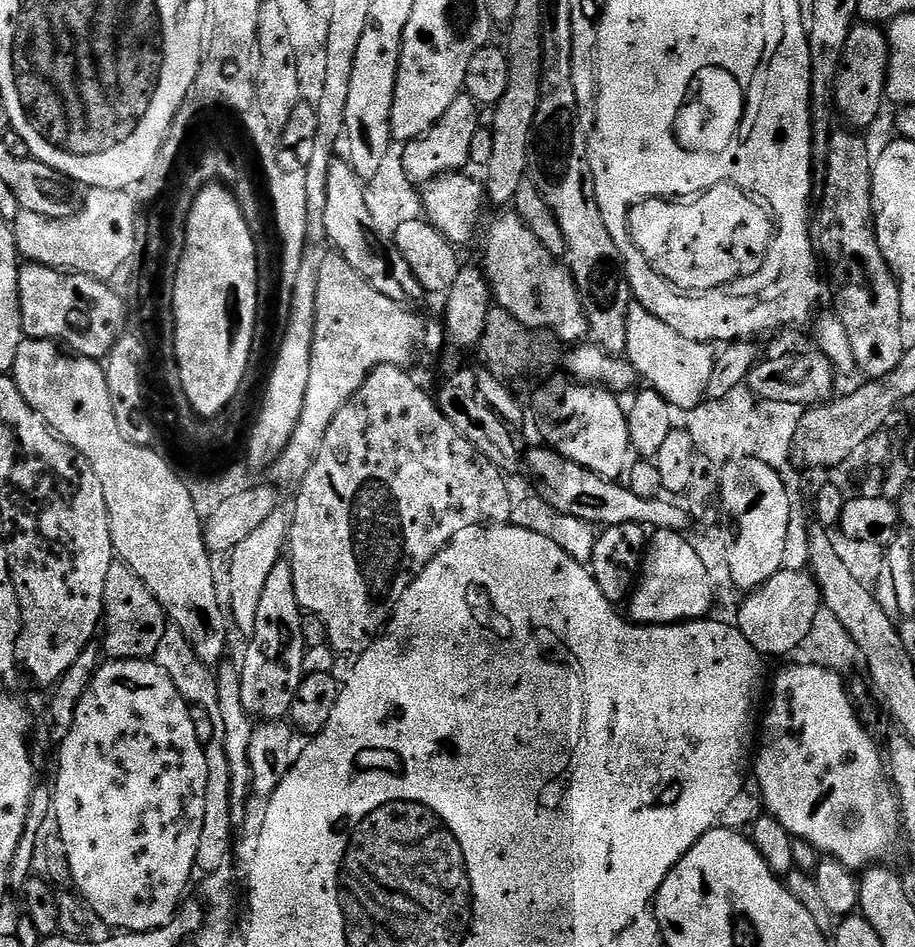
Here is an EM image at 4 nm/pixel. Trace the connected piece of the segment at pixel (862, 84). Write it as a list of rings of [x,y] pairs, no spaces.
[[[860,22],[849,32],[836,75],[834,108],[853,124],[853,129],[870,127],[880,112],[880,103],[885,103],[889,55],[888,37],[883,27]]]

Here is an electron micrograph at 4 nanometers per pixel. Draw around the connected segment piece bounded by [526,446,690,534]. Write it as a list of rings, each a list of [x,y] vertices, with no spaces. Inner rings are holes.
[[[539,446],[540,448],[532,448],[526,452],[526,468],[529,468],[540,481],[537,482],[536,488],[539,499],[544,500],[553,508],[555,512],[561,512],[563,516],[573,516],[582,522],[593,526],[622,526],[623,524],[643,524],[652,530],[667,530],[669,532],[687,533],[690,525],[690,512],[687,507],[679,508],[676,504],[664,500],[668,498],[657,498],[647,500],[646,498],[638,498],[638,494],[634,494],[623,483],[603,480],[598,474],[594,474],[590,470],[586,470],[582,466],[578,466],[574,462],[570,462],[562,454],[553,452],[547,446]]]

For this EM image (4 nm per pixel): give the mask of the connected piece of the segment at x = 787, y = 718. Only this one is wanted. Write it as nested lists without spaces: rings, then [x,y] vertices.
[[[807,662],[807,664],[796,664],[793,668],[784,668],[772,680],[772,697],[768,700],[768,709],[764,712],[764,721],[760,724],[760,749],[756,752],[756,780],[760,783],[758,795],[766,809],[767,815],[775,818],[785,828],[789,836],[804,840],[816,849],[817,853],[834,859],[849,870],[867,870],[873,867],[874,862],[880,862],[888,852],[892,840],[888,837],[888,828],[884,825],[884,808],[880,805],[880,775],[885,775],[886,768],[880,765],[880,752],[876,749],[874,741],[868,737],[866,729],[860,725],[856,712],[852,709],[852,700],[844,689],[845,677],[841,673],[833,672],[828,668]]]

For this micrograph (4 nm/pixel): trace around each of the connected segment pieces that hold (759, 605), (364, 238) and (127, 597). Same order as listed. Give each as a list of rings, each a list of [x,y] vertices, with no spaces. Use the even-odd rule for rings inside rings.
[[[804,570],[778,571],[761,588],[747,593],[743,599],[744,605],[741,606],[734,624],[752,647],[753,653],[761,657],[784,656],[796,647],[799,649],[810,634],[815,614],[822,604],[816,581]]]
[[[333,159],[326,174],[326,208],[324,210],[323,235],[328,235],[328,240],[333,244],[335,251],[378,294],[386,294],[390,302],[403,304],[409,310],[420,310],[426,299],[424,288],[414,278],[414,272],[410,266],[406,266],[404,259],[395,250],[383,252],[379,248],[377,237],[373,235],[370,224],[370,213],[366,210],[366,198],[364,197],[365,185],[356,176],[347,159]]]
[[[113,562],[110,574],[106,574],[102,624],[103,651],[108,651],[107,655],[111,659],[146,660],[156,655],[158,642],[162,642],[166,627],[166,617],[162,606],[154,598],[154,594],[146,590],[144,583],[125,564]]]

